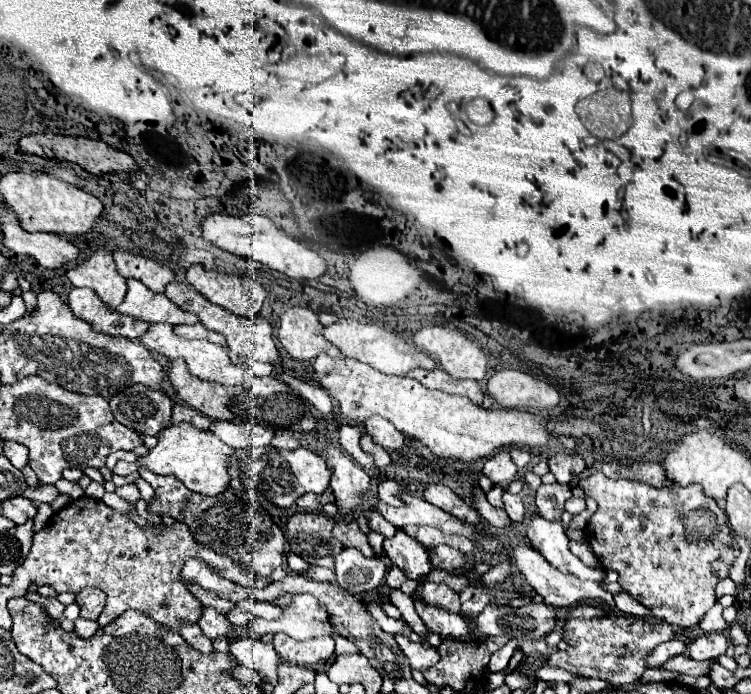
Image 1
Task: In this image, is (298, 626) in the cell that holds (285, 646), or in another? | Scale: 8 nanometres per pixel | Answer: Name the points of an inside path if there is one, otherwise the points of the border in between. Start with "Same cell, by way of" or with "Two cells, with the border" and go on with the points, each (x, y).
Two cells, with the border (274, 635), (276, 635), (277, 633), (284, 633), (288, 636), (291, 636), (292, 638), (295, 638), (296, 640), (316, 639), (324, 636), (334, 637)

